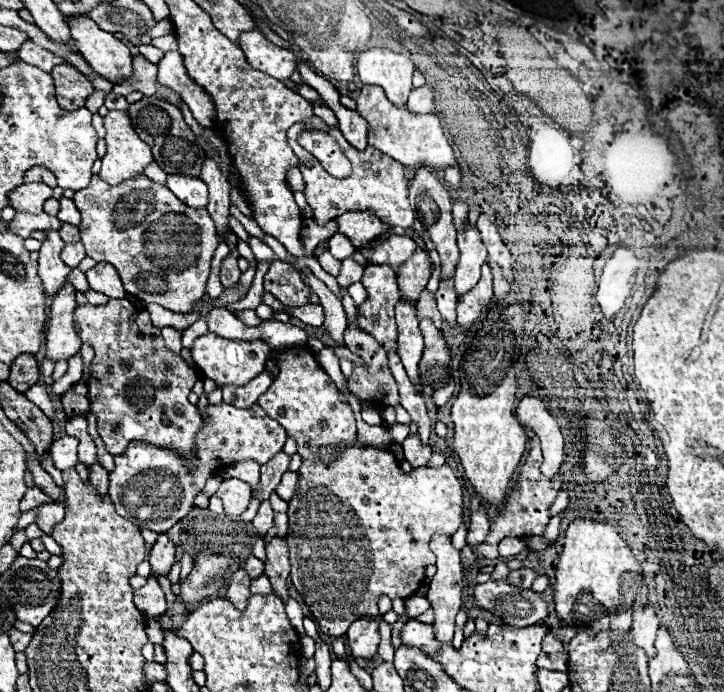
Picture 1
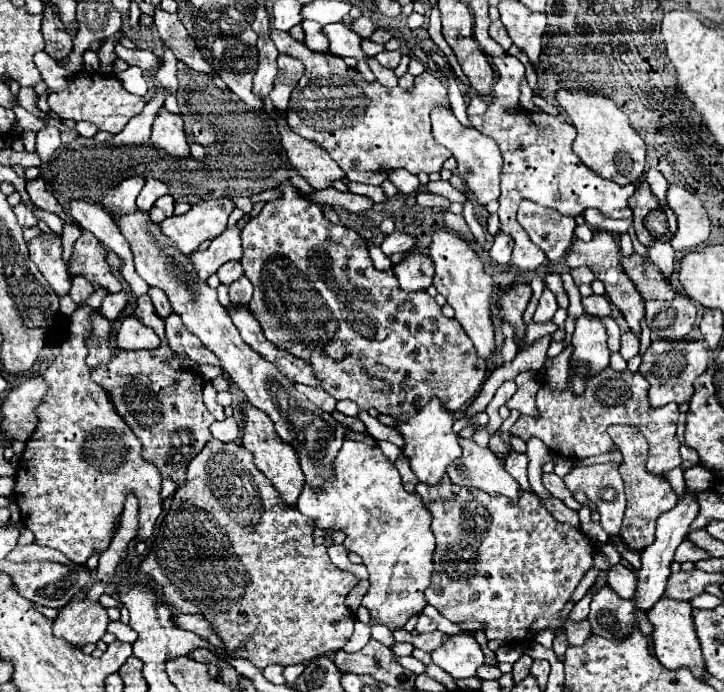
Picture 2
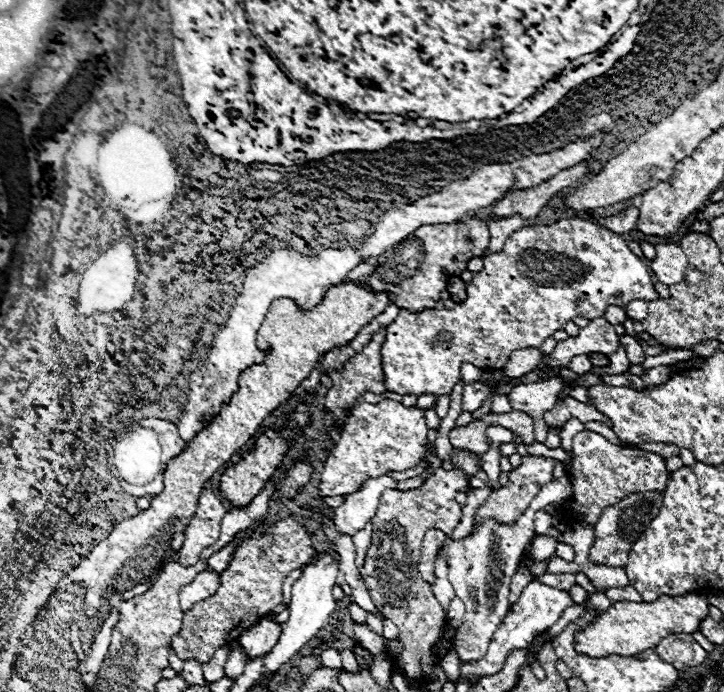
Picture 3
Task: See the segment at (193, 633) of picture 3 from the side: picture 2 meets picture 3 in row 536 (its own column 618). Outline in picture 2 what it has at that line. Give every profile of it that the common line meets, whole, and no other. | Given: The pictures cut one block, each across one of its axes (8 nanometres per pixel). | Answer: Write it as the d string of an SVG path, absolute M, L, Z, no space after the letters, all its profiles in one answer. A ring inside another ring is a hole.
M594 230L594 236L592 236L590 242L582 242L582 240L572 242L570 250L566 252L566 264L570 268L588 266L594 272L596 280L600 280L606 286L606 296L622 312L622 316L626 318L630 330L634 334L640 334L640 320L644 318L644 300L642 300L640 292L636 290L634 282L622 270L622 264L620 264L620 246L618 246L616 238L610 232L606 232L606 230Z

